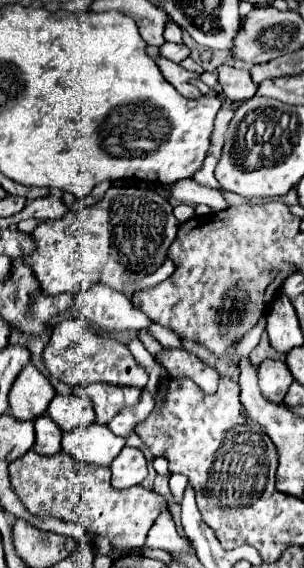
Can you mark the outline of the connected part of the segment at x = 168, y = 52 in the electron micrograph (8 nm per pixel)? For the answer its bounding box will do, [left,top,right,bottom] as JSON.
[160,43,190,63]

